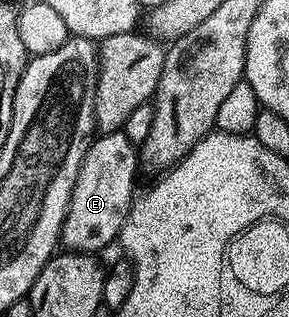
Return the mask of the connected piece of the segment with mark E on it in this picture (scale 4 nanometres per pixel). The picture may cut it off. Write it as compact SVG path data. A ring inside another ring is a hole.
M122 130L117 131L109 131L103 134L100 134L98 138L94 140L84 150L83 152L83 164L79 167L79 172L77 173L77 181L75 182L75 186L70 188L69 195L71 195L71 200L65 203L67 209L67 216L64 217L64 225L62 231L61 243L64 248L73 250L73 251L82 251L84 253L99 253L99 250L102 247L107 247L112 242L113 244L118 240L119 234L123 232L123 226L125 225L125 221L129 217L129 213L131 212L131 205L135 202L137 198L137 190L135 191L135 174L139 171L139 165L141 166L141 155L137 150L136 144L131 143L129 141L129 137L123 134Z

